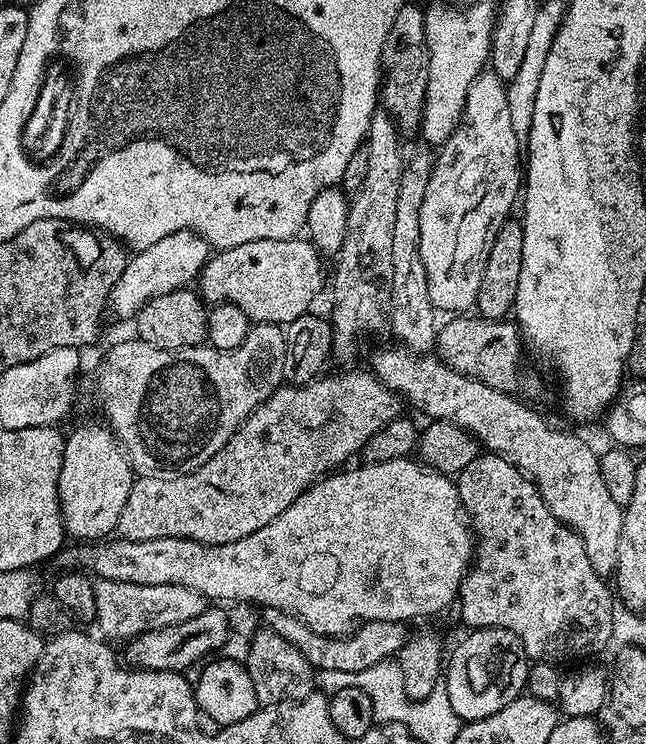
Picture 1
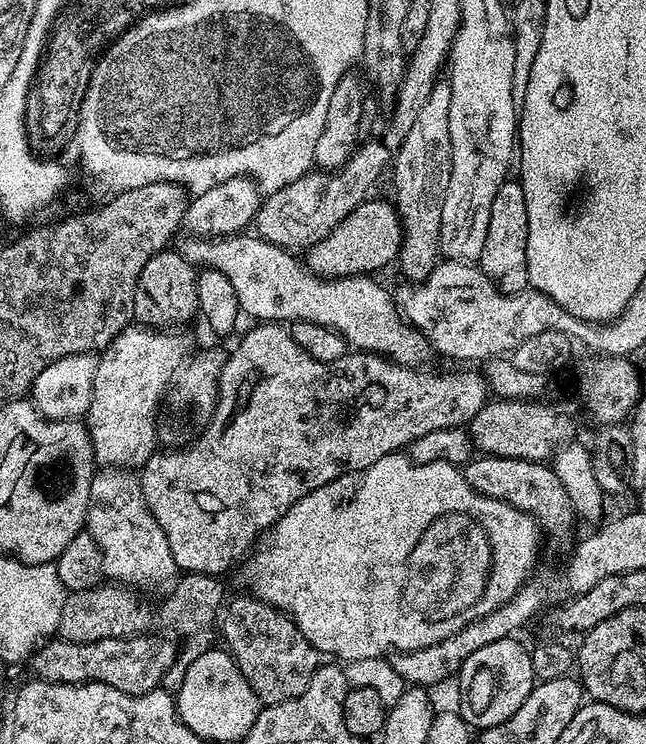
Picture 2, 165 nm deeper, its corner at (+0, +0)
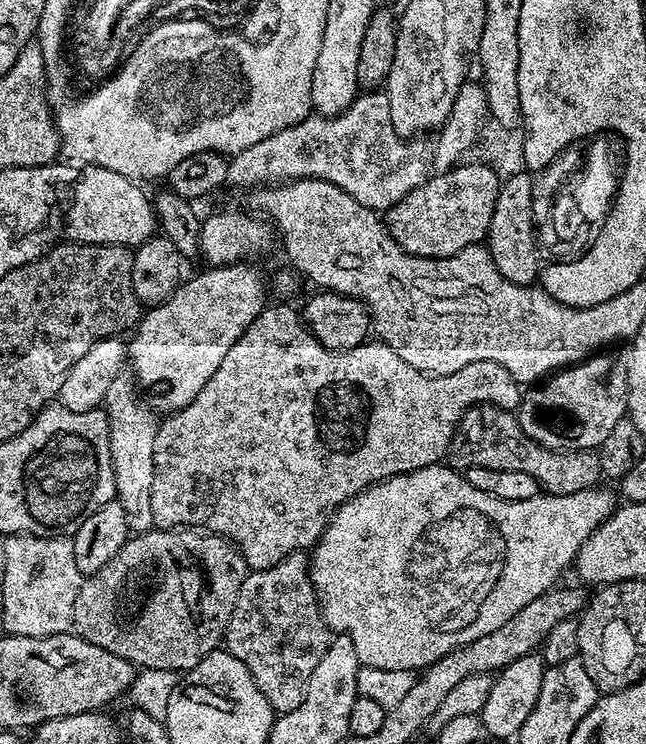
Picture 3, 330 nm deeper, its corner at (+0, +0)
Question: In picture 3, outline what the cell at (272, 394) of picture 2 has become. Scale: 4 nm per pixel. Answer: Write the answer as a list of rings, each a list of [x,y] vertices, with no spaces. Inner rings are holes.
[[[288,302],[280,303],[284,304],[269,303],[261,310],[256,321],[244,331],[242,338],[238,338],[238,342],[230,346],[226,358],[222,358],[222,366],[214,370],[214,378],[210,378],[210,382],[206,382],[206,386],[198,390],[198,398],[194,398],[194,402],[190,402],[182,410],[165,415],[159,421],[157,436],[154,438],[151,509],[155,527],[195,528],[225,536],[240,549],[244,561],[252,570],[266,570],[282,562],[282,558],[286,558],[291,552],[311,549],[320,540],[320,535],[328,529],[328,523],[332,521],[335,512],[371,484],[441,463],[452,447],[452,436],[468,408],[475,404],[493,404],[499,408],[515,410],[520,407],[522,395],[522,385],[512,377],[510,370],[506,370],[506,366],[498,366],[498,362],[470,362],[470,366],[462,366],[462,370],[454,374],[430,376],[427,372],[414,370],[414,366],[402,362],[402,358],[398,358],[398,354],[394,354],[390,346],[379,342],[365,342],[345,352],[326,350],[326,346],[322,346],[322,342],[318,342],[318,338],[314,338],[314,334],[310,334],[310,330],[304,325],[303,315],[297,309],[295,312]]]

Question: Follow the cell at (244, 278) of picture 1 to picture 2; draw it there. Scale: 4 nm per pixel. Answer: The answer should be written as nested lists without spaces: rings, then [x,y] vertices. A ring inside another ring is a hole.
[[[391,199],[364,200],[355,208],[324,240],[313,244],[306,252],[306,263],[316,276],[337,280],[343,276],[367,276],[376,274],[387,264],[395,265],[404,245],[404,227],[400,225],[400,215]]]

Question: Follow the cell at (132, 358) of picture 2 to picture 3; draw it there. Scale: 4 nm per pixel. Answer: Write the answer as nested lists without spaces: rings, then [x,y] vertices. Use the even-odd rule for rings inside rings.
[[[237,262],[235,264],[222,264],[219,266],[208,266],[197,274],[193,280],[185,279],[180,287],[176,289],[176,293],[169,300],[149,307],[147,311],[141,315],[138,323],[135,325],[134,331],[131,333],[132,344],[127,345],[126,356],[130,361],[131,370],[136,378],[136,383],[148,396],[151,407],[160,414],[171,414],[182,410],[190,402],[194,402],[194,398],[198,398],[198,390],[202,390],[202,386],[206,386],[206,382],[210,382],[210,378],[214,378],[214,370],[218,370],[218,366],[222,366],[222,358],[226,358],[226,354],[230,351],[230,346],[234,346],[234,342],[238,342],[238,338],[242,338],[242,334],[252,325],[258,318],[258,314],[266,307],[266,299],[264,300],[264,280],[260,277],[260,272],[256,268],[251,268],[251,263]]]

